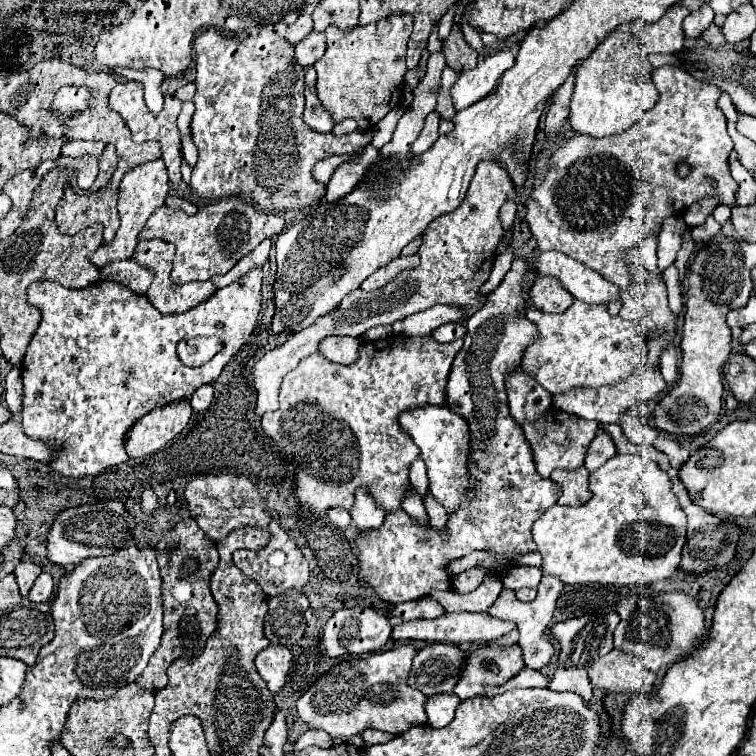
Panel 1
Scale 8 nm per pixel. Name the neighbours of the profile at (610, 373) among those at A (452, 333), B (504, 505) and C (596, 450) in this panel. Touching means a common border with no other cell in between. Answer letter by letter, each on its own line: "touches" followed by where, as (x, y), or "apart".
A: apart
B: touches (536, 334)
C: apart

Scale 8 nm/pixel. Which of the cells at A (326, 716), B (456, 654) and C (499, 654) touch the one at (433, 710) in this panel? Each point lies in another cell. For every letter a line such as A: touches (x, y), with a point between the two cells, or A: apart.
A: touches (424, 711)
B: touches (438, 693)
C: touches (456, 696)

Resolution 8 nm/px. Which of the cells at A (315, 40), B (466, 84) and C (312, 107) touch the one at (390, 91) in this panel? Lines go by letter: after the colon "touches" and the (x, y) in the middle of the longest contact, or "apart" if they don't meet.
A: touches (325, 49)
B: apart
C: touches (318, 97)

